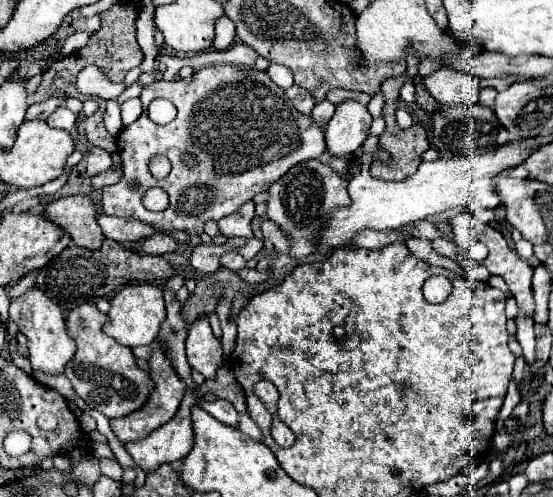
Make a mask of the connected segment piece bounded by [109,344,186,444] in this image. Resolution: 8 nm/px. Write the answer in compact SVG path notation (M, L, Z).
M156 344L154 352L152 352L152 358L150 358L150 378L154 380L156 388L154 388L154 392L150 394L148 404L146 404L142 410L132 412L132 414L128 414L128 416L124 416L124 418L112 418L109 420L110 428L112 428L114 434L120 438L122 444L132 442L132 440L138 440L138 438L144 438L144 436L148 436L152 430L156 430L156 428L160 428L162 424L166 424L166 422L176 414L176 410L178 410L180 402L182 402L182 396L184 396L184 392L186 392L186 384L182 384L182 378L176 376L172 364L170 364L168 358L164 356L164 350L160 348L160 344Z

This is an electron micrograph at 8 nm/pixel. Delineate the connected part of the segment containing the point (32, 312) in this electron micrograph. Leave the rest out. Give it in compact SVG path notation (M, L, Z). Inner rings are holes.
M30 288L26 294L22 294L18 300L10 304L10 320L18 326L18 330L28 338L28 360L32 364L32 370L40 370L44 374L62 374L66 364L72 360L76 352L74 340L66 332L66 324L62 318L62 310L58 304L54 304L42 290Z

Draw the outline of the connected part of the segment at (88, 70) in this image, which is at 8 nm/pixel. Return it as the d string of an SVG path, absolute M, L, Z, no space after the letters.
M90 64L84 70L80 70L76 78L76 88L84 96L98 96L100 100L114 100L124 92L124 84L114 84L106 78L104 70Z

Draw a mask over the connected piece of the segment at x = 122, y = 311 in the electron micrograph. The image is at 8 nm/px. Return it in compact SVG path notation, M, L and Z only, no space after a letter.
M130 284L124 286L112 300L112 308L108 312L110 322L106 324L104 332L112 336L118 344L134 348L142 344L152 344L158 336L160 324L166 318L166 308L164 308L164 298L162 298L162 288L152 286L152 284Z

